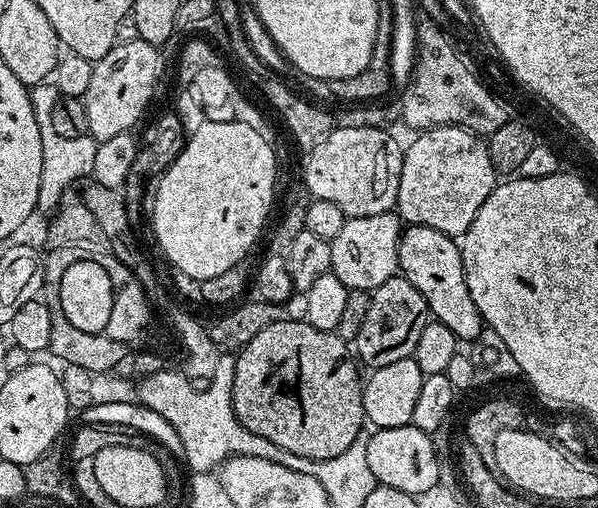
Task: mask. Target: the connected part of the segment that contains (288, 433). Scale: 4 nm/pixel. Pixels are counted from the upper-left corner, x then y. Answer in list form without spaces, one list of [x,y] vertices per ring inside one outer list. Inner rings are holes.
[[[281,319],[279,323],[268,325],[268,329],[260,329],[260,333],[256,333],[256,337],[252,337],[252,341],[248,341],[248,345],[237,352],[234,360],[234,380],[232,381],[234,412],[240,425],[244,425],[244,429],[256,433],[256,437],[264,437],[264,441],[272,441],[272,445],[280,445],[280,449],[284,449],[288,453],[296,453],[296,457],[304,457],[305,459],[340,457],[340,453],[344,453],[344,449],[348,449],[348,445],[352,445],[352,441],[356,441],[363,434],[362,423],[367,422],[364,401],[362,400],[364,379],[361,374],[358,376],[357,366],[359,367],[359,364],[356,362],[351,348],[335,332],[316,329],[311,323],[305,321]]]

